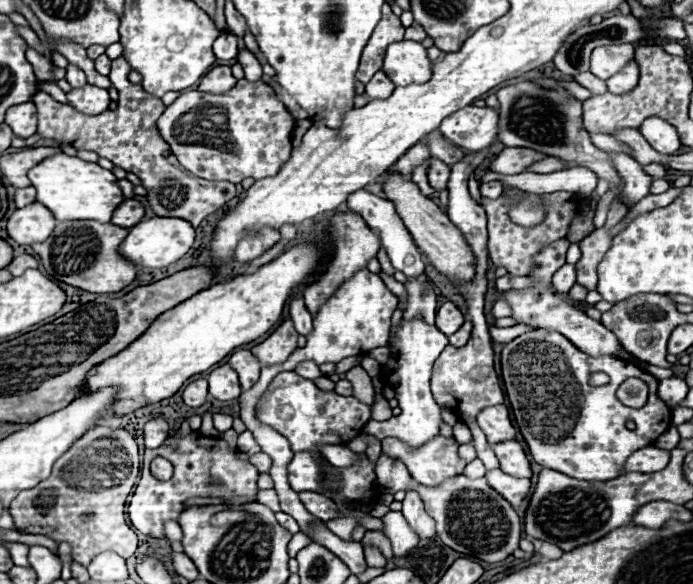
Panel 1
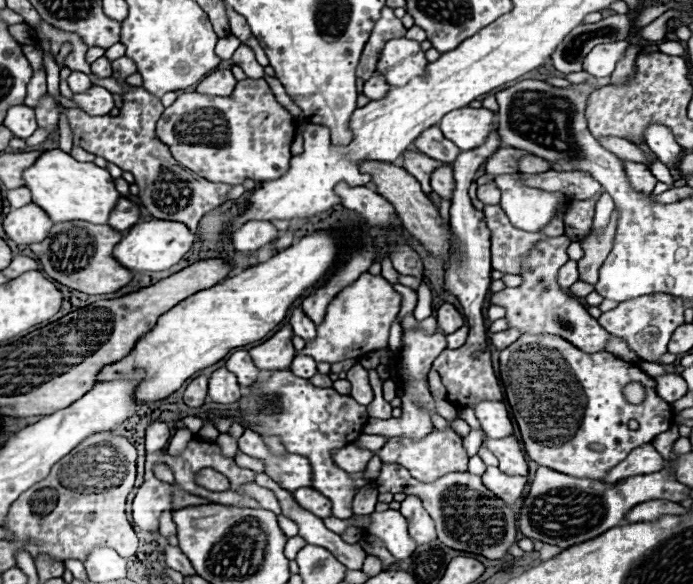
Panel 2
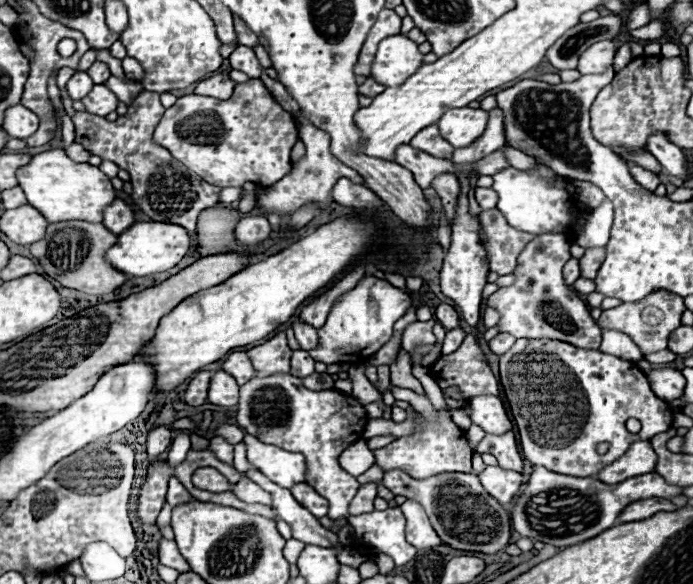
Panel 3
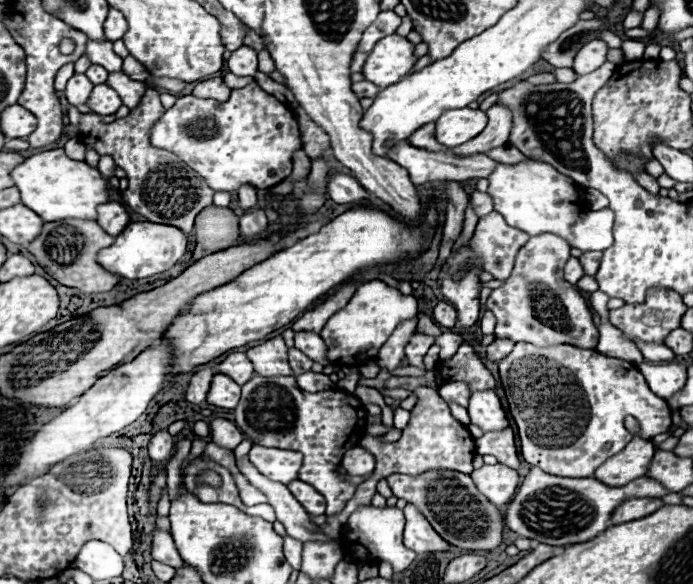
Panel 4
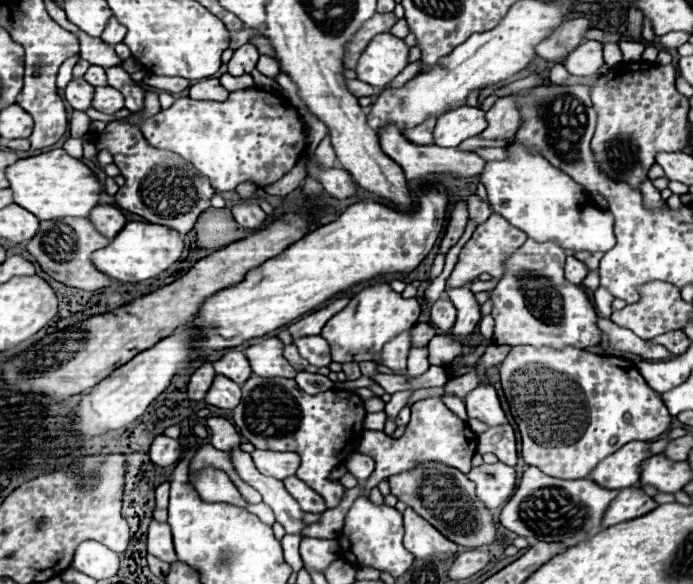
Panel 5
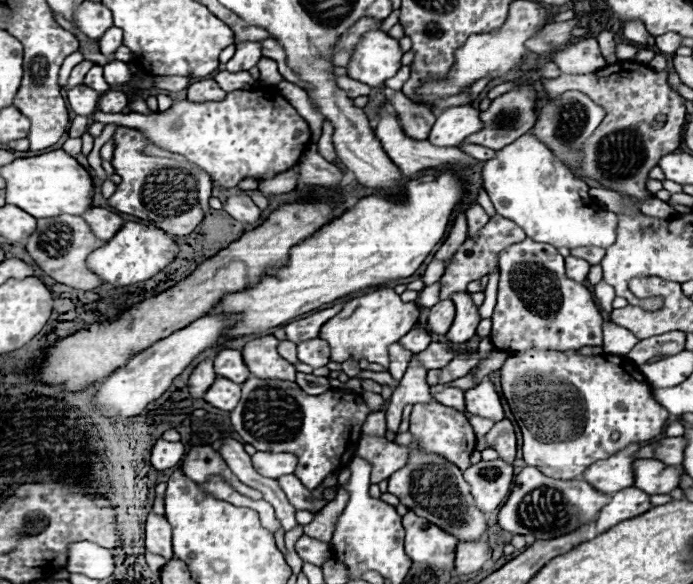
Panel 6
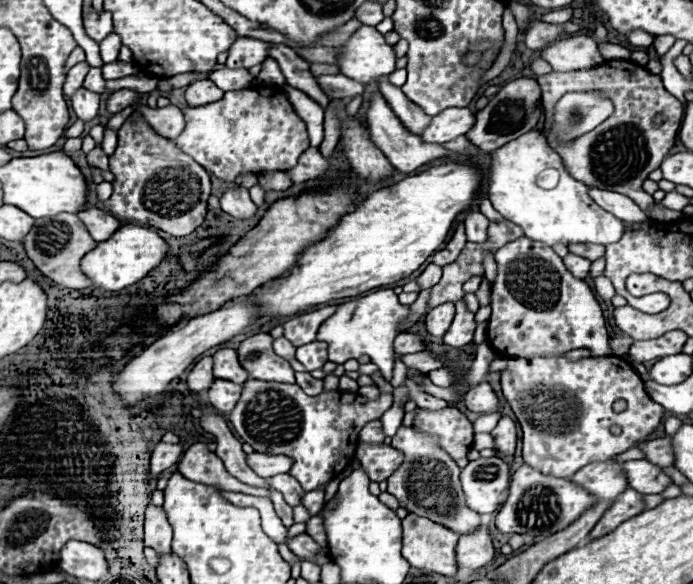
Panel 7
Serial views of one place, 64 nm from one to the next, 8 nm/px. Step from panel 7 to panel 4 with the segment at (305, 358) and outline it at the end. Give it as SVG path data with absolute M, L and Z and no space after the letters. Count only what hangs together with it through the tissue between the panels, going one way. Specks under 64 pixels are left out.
M298 332L294 336L294 346L300 352L304 352L306 356L310 356L314 362L318 362L322 366L330 364L330 360L326 360L326 344L318 334L314 334L314 332Z

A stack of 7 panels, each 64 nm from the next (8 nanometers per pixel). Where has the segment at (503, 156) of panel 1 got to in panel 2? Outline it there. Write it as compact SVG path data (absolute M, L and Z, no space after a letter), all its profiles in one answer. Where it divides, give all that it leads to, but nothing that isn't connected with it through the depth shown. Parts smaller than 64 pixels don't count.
M500 148L498 152L494 152L494 156L490 156L486 160L486 174L498 176L498 174L510 174L510 172L518 172L518 158L524 156L528 152L516 150L516 148Z

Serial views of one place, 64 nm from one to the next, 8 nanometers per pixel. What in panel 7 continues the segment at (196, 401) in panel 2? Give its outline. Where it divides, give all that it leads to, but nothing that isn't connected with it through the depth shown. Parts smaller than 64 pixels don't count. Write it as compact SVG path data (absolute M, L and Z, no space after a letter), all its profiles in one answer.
M206 356L200 362L196 362L192 372L188 374L188 388L192 392L204 392L204 390L210 388L212 382L214 382L214 376L212 376L212 356Z

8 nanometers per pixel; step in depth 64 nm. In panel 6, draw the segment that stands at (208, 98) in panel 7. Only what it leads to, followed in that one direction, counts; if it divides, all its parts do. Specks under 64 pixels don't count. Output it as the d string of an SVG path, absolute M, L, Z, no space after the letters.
M212 78L198 80L188 86L188 100L190 102L218 102L224 98L226 98L226 92Z

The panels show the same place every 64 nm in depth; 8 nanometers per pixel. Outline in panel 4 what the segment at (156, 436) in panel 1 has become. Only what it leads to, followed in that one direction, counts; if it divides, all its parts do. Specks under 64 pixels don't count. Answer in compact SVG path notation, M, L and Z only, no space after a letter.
M162 430L162 432L152 436L148 452L150 452L150 458L154 462L168 462L174 454L174 448L176 448L174 436L170 436L166 430Z

